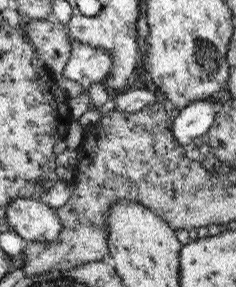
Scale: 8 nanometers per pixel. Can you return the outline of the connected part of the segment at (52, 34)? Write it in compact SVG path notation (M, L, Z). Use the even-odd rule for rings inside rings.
M29 19L25 31L38 48L40 58L52 68L56 85L65 92L69 100L76 99L83 93L90 97L88 89L64 75L64 66L73 50L73 38L69 35L67 25L47 19Z

